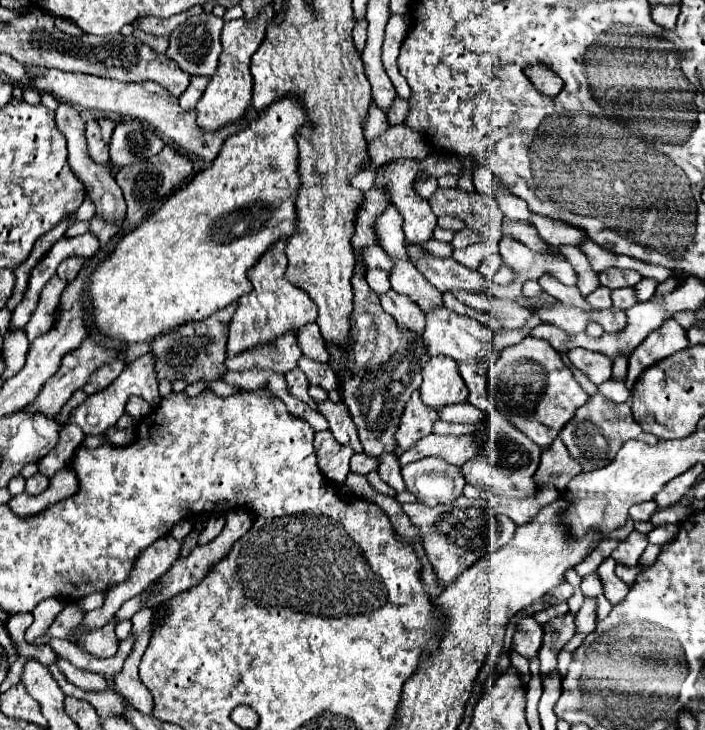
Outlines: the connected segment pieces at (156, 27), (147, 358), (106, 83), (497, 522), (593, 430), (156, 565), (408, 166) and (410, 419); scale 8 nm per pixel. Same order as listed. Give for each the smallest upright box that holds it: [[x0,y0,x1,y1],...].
[[135,8,203,36],[67,354,159,434],[25,66,257,162],[403,496,517,586],[561,402,659,470],[83,536,181,628],[383,160,437,244],[395,390,439,450]]

